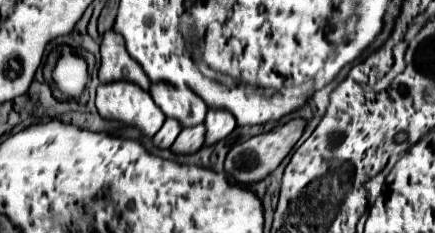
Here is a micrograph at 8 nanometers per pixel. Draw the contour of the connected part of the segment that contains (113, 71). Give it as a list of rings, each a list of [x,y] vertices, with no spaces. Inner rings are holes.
[[[109,30],[101,40],[101,68],[99,68],[99,80],[103,84],[127,80],[137,86],[141,86],[145,92],[149,92],[151,82],[141,70],[141,66],[127,54],[125,42],[119,34]]]

